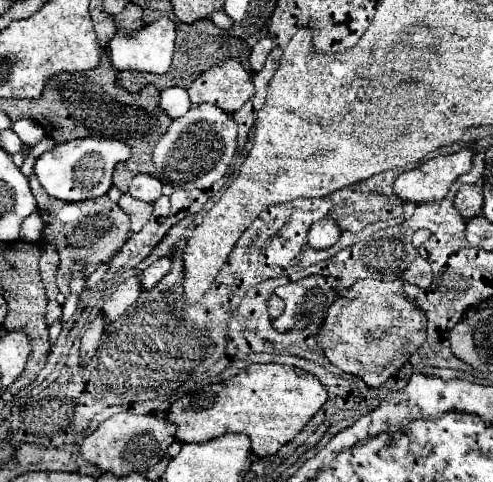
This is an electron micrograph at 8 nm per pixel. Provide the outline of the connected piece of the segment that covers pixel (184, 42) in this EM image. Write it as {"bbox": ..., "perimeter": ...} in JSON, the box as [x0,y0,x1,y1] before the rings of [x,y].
{"bbox":[117,19,251,93],"perimeter":[[[211,19],[205,21],[195,21],[193,25],[175,21],[177,27],[177,41],[175,41],[175,55],[173,55],[173,63],[171,69],[163,75],[147,75],[147,73],[129,73],[121,71],[117,76],[117,83],[126,91],[131,93],[139,92],[147,83],[155,85],[159,91],[169,89],[169,87],[189,87],[191,81],[195,81],[207,67],[215,65],[217,61],[225,59],[225,57],[237,57],[243,61],[245,69],[249,69],[249,55],[251,55],[251,47],[237,39],[237,37],[229,37],[229,33],[221,31]]]}

